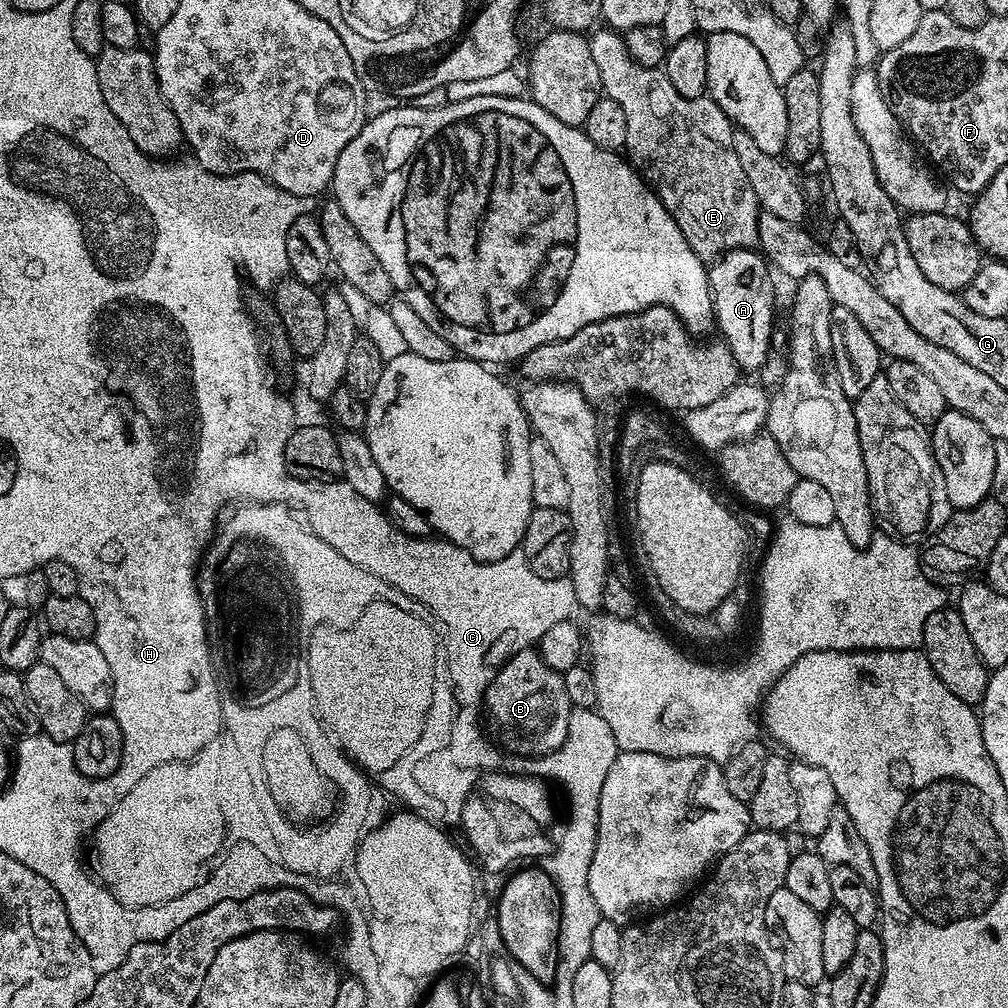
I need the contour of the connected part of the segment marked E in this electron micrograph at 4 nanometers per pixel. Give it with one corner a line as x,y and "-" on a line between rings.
607,26
597,27
588,36
588,45
598,66
603,95
618,102
626,113
623,151
627,159
656,193
662,206
666,206
694,254
711,262
736,248
755,249
760,242
758,222
762,209
754,194
754,186
750,186
750,178
746,178
746,170
742,170
738,153
734,150
734,125
728,115
707,94
693,100
682,98
678,90
670,86
670,78
663,70
642,66
630,55
619,31

